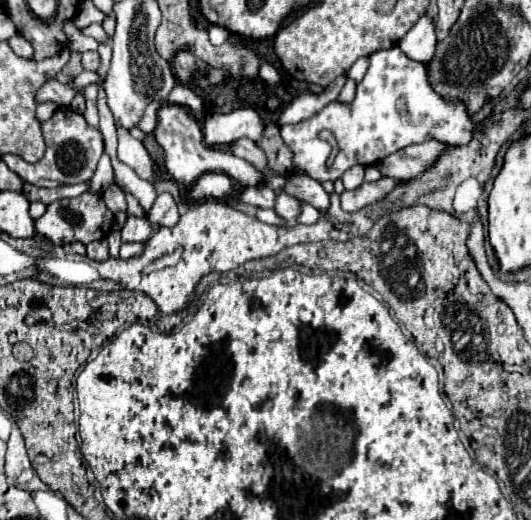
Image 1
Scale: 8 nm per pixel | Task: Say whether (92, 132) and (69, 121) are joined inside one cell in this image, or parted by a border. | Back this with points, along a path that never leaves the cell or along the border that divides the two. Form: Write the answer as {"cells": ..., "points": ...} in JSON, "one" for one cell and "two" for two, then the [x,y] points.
{"cells":"one","points":[[88,134]]}

